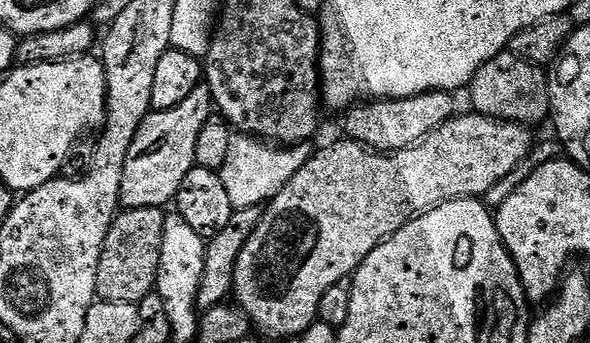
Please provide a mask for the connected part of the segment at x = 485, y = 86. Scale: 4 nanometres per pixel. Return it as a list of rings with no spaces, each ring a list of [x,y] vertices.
[[[506,50],[496,55],[478,69],[472,78],[470,92],[472,103],[477,112],[487,113],[491,119],[505,119],[511,123],[533,125],[549,118],[550,93],[548,92],[548,75],[545,68],[536,67],[530,61]]]

